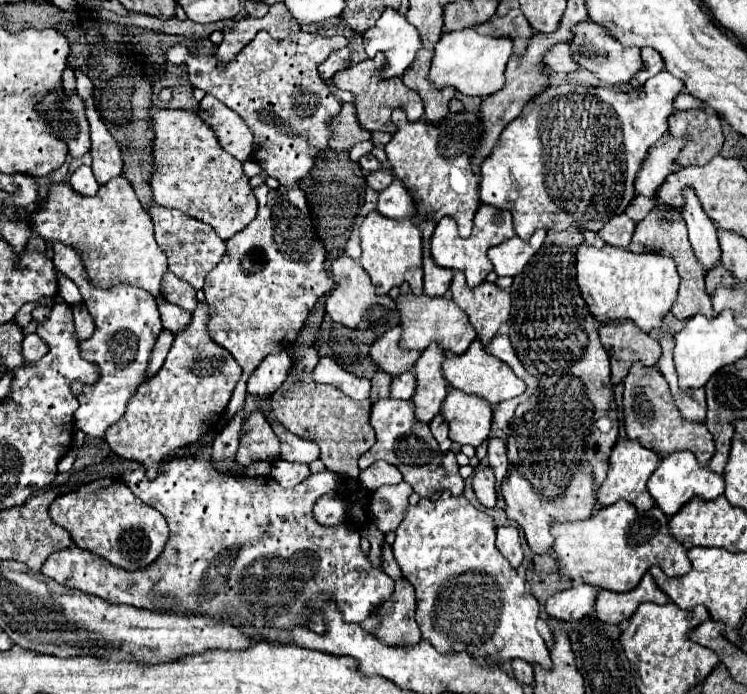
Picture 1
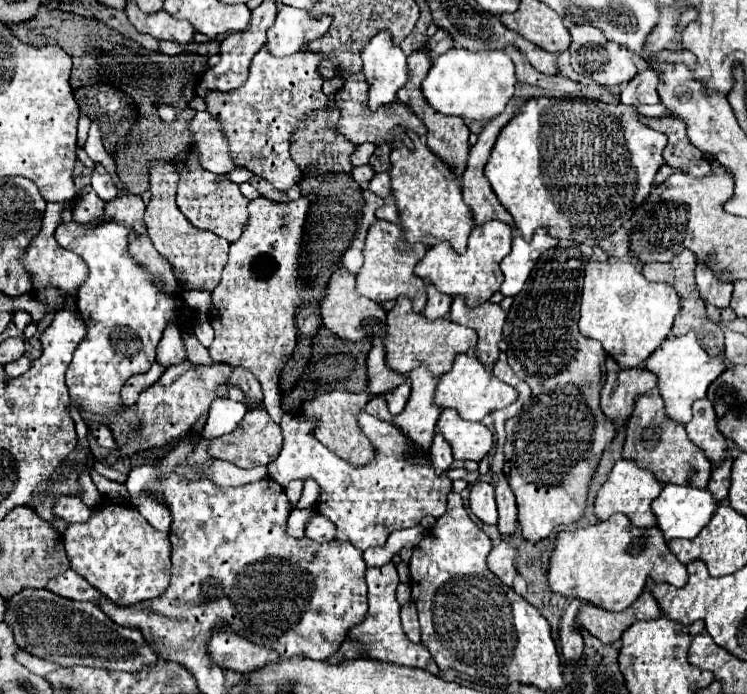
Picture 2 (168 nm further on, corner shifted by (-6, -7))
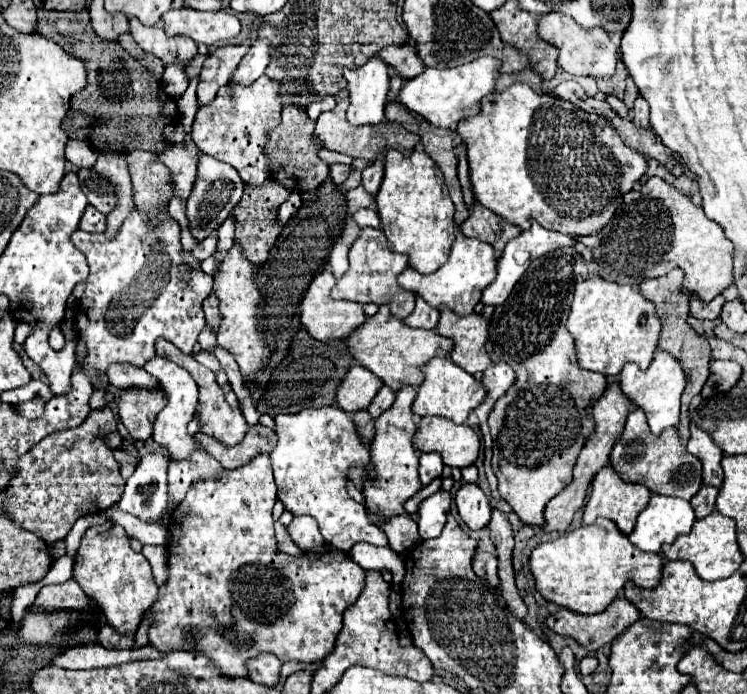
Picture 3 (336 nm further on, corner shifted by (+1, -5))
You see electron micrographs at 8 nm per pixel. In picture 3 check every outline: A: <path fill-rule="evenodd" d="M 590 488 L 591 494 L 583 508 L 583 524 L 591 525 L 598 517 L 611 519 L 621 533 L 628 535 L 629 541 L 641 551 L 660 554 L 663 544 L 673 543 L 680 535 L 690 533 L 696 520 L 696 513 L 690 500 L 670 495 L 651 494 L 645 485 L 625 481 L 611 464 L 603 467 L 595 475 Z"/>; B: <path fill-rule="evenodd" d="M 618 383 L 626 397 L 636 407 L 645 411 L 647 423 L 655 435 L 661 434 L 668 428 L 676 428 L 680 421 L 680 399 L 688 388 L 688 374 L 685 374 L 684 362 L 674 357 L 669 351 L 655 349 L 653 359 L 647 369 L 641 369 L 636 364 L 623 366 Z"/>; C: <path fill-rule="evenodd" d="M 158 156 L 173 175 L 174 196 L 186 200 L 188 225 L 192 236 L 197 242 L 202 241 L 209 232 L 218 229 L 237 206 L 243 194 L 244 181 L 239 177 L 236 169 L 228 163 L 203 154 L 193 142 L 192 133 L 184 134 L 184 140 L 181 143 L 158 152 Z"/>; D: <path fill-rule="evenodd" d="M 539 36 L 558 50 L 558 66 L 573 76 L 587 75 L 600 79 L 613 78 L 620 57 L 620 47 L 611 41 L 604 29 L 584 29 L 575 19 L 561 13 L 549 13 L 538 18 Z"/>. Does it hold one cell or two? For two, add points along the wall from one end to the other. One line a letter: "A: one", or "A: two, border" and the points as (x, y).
A: two, border (651, 494), (646, 505), (636, 517), (635, 526), (628, 535)
B: one
C: two, border (204, 154), (197, 161), (196, 176), (186, 200)
D: one

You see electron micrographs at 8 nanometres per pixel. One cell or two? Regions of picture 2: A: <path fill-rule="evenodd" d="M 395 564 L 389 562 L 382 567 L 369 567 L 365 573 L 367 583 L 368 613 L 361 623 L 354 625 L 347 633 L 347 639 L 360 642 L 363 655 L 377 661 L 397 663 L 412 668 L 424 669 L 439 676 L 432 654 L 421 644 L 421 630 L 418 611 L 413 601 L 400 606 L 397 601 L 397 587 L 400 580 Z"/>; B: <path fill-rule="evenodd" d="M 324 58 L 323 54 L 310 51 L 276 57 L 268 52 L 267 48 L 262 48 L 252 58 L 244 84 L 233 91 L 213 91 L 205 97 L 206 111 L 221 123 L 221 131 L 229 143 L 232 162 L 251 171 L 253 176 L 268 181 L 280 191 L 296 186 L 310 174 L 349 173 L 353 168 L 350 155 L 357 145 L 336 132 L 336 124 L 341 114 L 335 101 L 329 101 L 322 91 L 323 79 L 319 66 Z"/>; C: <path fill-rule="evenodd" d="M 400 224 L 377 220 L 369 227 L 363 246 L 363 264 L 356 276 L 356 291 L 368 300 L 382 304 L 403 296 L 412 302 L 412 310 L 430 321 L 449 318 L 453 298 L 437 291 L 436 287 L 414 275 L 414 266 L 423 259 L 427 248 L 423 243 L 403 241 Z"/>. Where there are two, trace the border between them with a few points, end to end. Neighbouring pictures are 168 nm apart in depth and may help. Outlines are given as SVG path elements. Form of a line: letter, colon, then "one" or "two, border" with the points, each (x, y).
A: two, border (401, 606), (400, 624), (402, 630), (413, 642), (420, 644)
B: two, border (329, 101), (324, 109), (314, 109), (307, 113), (291, 133), (289, 151), (302, 178)
C: two, border (428, 283), (426, 285), (425, 307), (421, 312)

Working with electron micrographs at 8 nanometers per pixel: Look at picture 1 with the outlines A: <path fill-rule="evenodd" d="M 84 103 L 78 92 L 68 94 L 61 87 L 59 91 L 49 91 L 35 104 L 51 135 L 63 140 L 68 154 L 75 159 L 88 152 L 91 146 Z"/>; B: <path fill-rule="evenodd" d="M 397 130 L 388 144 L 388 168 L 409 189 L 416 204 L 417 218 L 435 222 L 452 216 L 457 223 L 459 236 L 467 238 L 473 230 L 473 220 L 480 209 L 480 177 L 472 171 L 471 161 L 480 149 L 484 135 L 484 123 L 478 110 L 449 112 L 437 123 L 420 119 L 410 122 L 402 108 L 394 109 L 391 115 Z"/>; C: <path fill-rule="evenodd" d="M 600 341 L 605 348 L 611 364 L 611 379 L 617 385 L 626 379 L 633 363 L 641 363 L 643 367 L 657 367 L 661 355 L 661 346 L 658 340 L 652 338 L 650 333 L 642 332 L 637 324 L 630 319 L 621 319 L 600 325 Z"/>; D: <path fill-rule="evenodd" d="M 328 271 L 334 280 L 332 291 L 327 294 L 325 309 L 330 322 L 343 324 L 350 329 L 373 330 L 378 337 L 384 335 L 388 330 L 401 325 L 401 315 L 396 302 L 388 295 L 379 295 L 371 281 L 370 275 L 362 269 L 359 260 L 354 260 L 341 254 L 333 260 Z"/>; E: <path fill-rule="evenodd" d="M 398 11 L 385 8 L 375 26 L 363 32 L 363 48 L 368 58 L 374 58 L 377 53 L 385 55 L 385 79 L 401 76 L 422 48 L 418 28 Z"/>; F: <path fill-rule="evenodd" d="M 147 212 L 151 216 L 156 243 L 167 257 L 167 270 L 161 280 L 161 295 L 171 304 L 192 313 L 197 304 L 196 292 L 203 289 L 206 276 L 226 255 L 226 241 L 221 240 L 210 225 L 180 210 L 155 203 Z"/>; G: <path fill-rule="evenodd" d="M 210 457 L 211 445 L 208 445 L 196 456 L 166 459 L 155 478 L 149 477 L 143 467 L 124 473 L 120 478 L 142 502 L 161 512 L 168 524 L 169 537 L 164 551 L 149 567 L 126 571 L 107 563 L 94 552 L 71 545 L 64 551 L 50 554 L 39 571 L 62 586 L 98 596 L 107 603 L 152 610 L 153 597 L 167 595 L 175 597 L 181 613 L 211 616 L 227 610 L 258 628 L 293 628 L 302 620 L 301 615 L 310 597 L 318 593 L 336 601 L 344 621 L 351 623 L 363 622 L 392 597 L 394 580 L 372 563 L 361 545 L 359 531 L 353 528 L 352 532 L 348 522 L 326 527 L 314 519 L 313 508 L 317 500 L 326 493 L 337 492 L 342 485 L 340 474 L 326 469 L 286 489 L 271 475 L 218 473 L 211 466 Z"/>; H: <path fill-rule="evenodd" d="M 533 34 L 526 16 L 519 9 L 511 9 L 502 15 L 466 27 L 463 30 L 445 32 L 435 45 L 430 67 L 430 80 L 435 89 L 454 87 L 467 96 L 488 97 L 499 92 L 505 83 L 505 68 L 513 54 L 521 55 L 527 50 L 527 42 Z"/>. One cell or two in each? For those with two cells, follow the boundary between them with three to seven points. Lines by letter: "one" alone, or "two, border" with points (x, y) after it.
A: one
B: one
C: one
D: one
E: one
F: two, border (167, 269), (170, 269), (185, 280), (196, 291)
G: one
H: two, border (474, 28), (480, 33), (487, 35), (508, 36), (512, 40), (513, 53)

